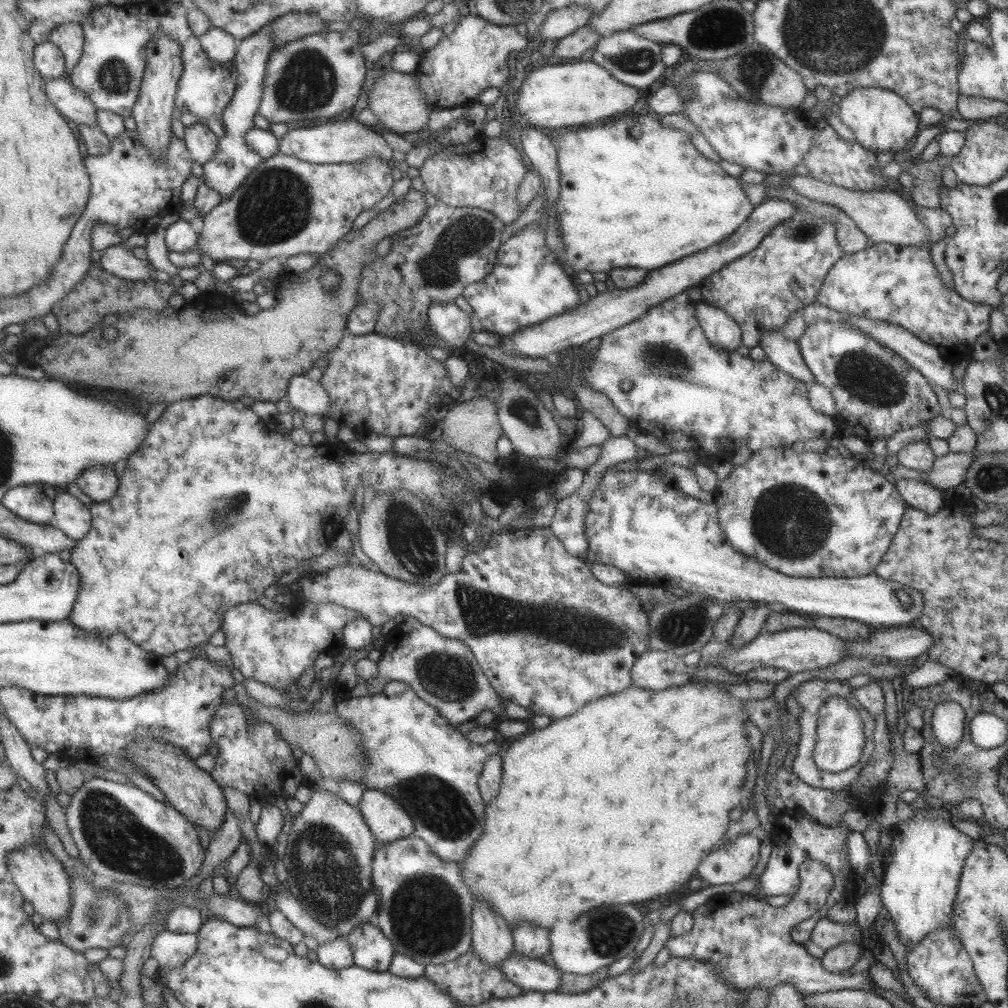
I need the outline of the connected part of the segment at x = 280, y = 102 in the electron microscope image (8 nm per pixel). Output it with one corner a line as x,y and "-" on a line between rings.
323,31
294,39
270,53
258,114
270,123
332,118
353,108
366,80
360,31

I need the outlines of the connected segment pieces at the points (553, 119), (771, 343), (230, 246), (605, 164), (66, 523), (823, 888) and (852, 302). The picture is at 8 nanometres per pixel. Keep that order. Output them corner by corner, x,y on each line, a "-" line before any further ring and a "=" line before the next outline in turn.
576,60
574,64
556,64
556,66
542,66
526,72
526,78
518,80
524,82
522,86
518,86
518,94
512,98
511,111
518,111
522,116
539,128
562,128
562,126
578,126
578,124
588,124
588,122
596,122
602,118
608,118
612,114
620,114
620,112
630,112
632,106
636,104
636,100
641,96
641,92
634,86
628,86
614,78
608,70
602,68
594,61
=
773,330
761,334
759,345
764,349
767,360
786,374
806,384
816,380
804,363
798,340
790,340
781,330
=
276,154
262,161
238,190
229,198
223,198
214,209
204,217
204,228
199,235
196,249
192,252
168,254
170,263
178,269
198,267
202,254
216,263
230,259
255,260
262,264
270,259
278,259
284,264
289,257
299,254
322,256
336,247
346,234
352,231
354,220
363,210
372,209
392,188
392,166
385,158
366,157
358,162
316,164
302,161
294,156
=
628,114
620,120
606,122
604,126
596,128
582,128
574,130
568,134
562,134
558,140
560,192
559,200
555,204
557,217
559,218
558,228
560,236
564,242
564,265
573,275
579,272
588,271
590,273
608,273
612,268
644,268
644,270
654,271
667,266
670,263
690,256
694,252
702,252
710,249
713,245
733,236
741,228
743,222
752,214
754,205
750,203
748,194
744,192
741,182
737,177
726,173
719,163
707,159
694,147
690,139
691,134
686,130
664,127
660,117
650,115
=
66,491
56,495
52,524
70,535
70,538
82,540
91,530
91,518
90,508
78,498
=
806,859
801,863
798,871
799,887
797,893
792,895
790,902
785,906
773,907
764,899
737,892
719,894
708,899
704,905
695,910
695,924
686,934
672,936
666,940
665,947
668,948
670,956
713,962
719,968
719,974
721,974
719,978
723,978
724,983
740,990
754,988
770,990
778,985
788,983
794,985
796,991
804,995
844,989
875,992
877,985
874,981
871,983
872,977
869,976
868,971
855,974
850,973
850,970
842,973
828,972
822,966
819,958
810,955
804,945
794,942
791,930
804,920
808,920
823,907
831,888
834,886
831,870
818,860
=
918,206
915,211
928,228
928,245
910,247
876,243
858,253
842,256
824,277
817,302
836,312
888,321
943,350
960,346
960,352
966,352
989,331
993,310
986,304
966,300
954,288
948,288
934,265
932,246
948,236
953,216
941,206

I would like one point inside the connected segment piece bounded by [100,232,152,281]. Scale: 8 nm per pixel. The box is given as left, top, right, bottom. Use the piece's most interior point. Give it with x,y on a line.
119,260

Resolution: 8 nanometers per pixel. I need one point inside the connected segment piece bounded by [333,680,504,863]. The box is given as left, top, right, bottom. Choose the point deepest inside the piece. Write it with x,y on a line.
414,755

